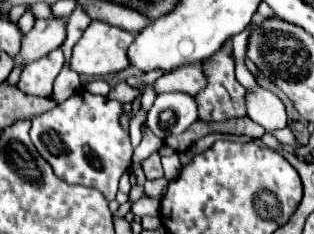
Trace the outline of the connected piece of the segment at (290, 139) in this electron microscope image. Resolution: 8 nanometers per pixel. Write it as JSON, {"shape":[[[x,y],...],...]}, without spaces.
{"shape":[[[288,127],[271,132],[271,134],[281,143],[288,144],[294,148],[298,146],[294,135]]]}

